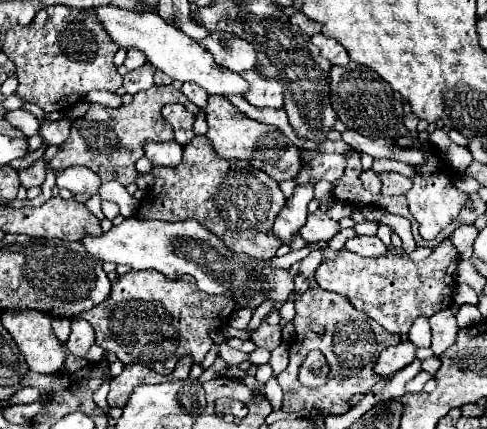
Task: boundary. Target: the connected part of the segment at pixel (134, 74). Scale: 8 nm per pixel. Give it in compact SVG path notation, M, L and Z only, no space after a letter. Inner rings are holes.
M146 62L142 67L127 72L123 76L123 87L126 92L134 95L139 91L147 90L154 85L154 73L156 68Z

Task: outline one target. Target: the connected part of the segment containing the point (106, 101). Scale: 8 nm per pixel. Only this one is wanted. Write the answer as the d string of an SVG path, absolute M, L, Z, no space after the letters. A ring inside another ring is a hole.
M93 90L89 92L86 96L86 100L89 100L90 103L99 103L112 108L117 108L122 104L120 96L103 90Z

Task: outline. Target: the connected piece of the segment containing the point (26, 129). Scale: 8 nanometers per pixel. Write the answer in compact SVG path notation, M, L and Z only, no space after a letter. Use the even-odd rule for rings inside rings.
M13 110L13 112L7 112L7 114L5 114L5 120L7 120L13 128L21 130L27 138L29 138L31 134L35 134L35 130L39 128L39 120L37 120L33 114L25 112L25 110Z

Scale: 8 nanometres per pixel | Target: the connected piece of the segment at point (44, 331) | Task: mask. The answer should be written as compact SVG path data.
M9 310L9 312L1 314L1 322L3 322L5 330L13 336L13 342L19 346L21 354L25 356L29 370L39 372L39 374L53 374L63 368L65 352L61 348L61 342L55 338L55 334L51 330L51 316L47 316L45 312L39 312L39 310L23 310L23 312Z

